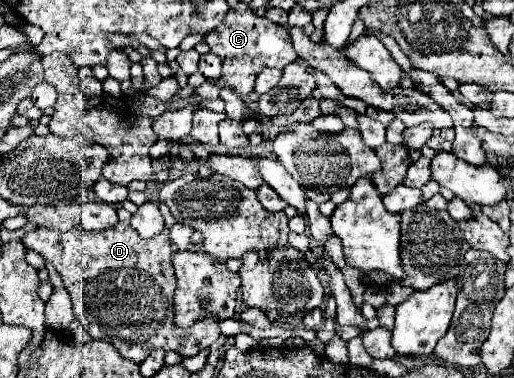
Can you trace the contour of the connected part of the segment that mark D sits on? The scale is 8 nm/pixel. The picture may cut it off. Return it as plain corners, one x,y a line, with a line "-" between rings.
125,222
103,232
87,232
83,226
75,226
69,232
37,228
27,232
21,242
41,254
61,274
65,290
71,294
75,318
89,330
91,338
111,342
133,362
143,362
155,348
195,356
195,352
211,346
219,336
215,316
199,320
193,330
179,330
173,324
175,274
167,230
143,240

